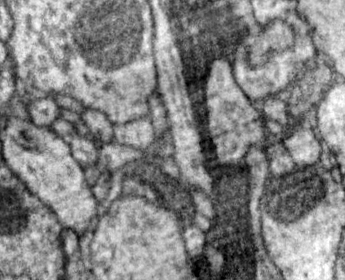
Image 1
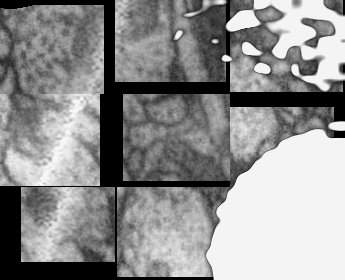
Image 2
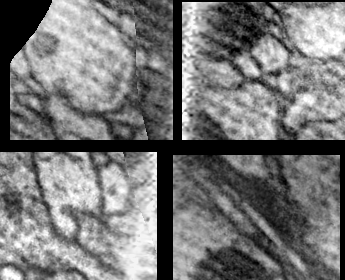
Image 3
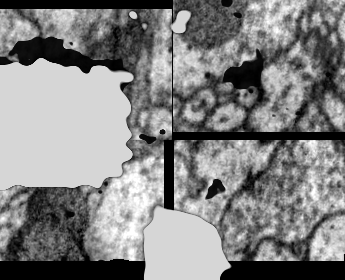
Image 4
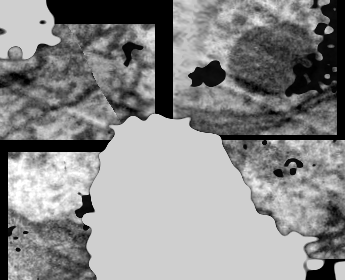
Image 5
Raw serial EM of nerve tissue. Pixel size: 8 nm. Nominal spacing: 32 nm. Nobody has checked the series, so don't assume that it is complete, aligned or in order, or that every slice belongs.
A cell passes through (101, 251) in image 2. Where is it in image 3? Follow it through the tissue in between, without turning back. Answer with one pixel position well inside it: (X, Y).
(10, 221)

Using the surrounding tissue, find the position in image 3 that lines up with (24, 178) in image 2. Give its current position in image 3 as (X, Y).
(58, 218)

